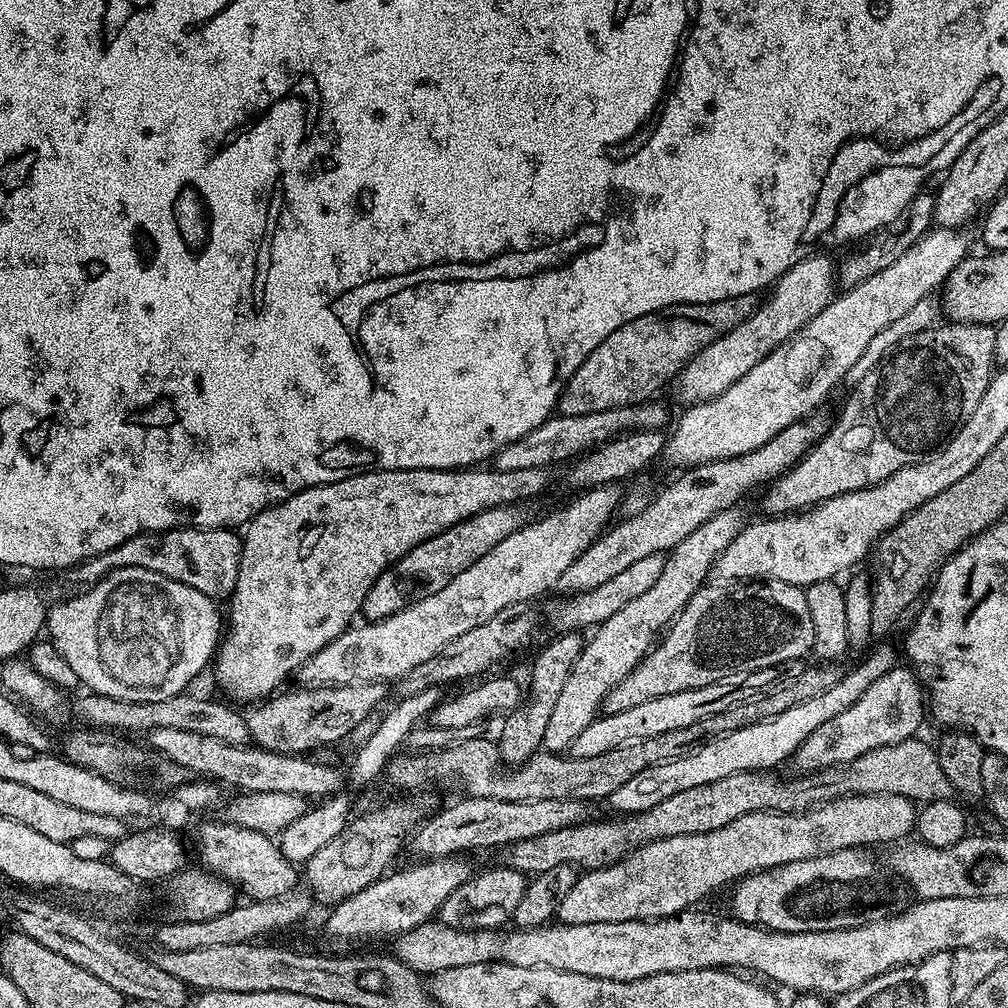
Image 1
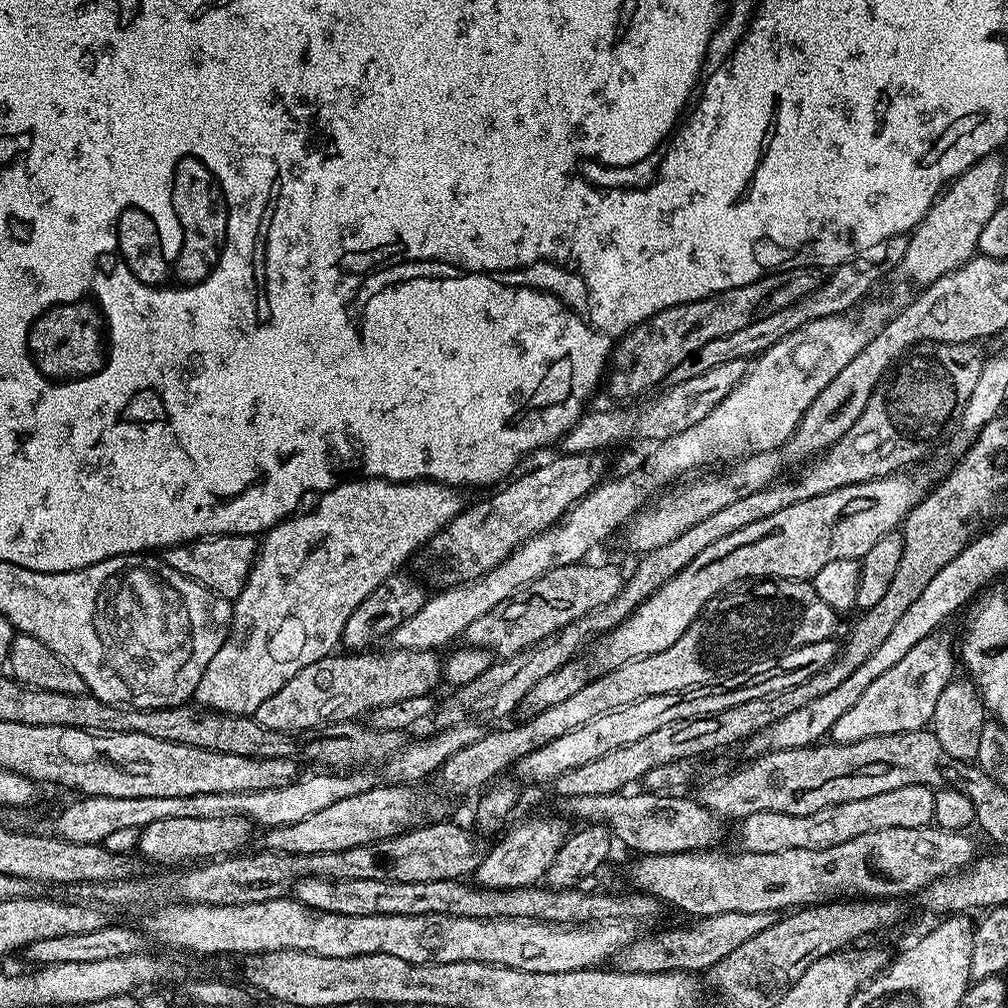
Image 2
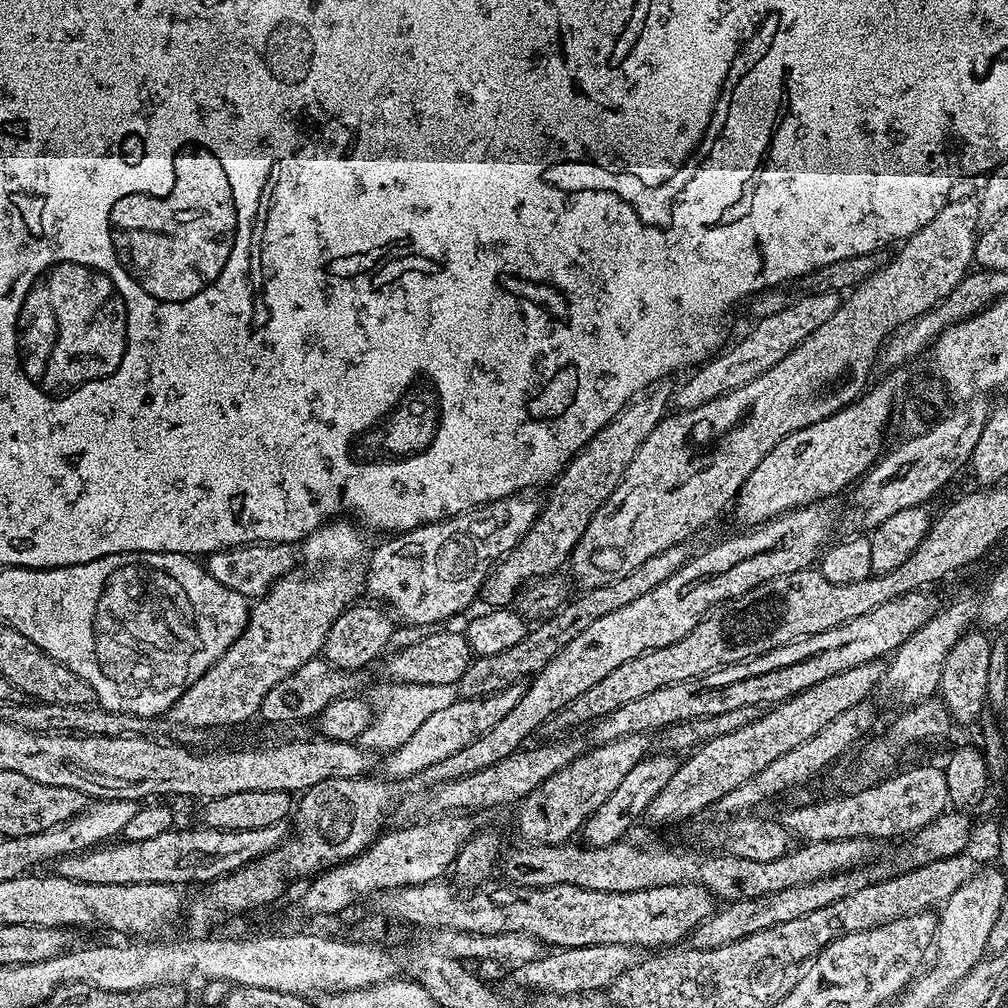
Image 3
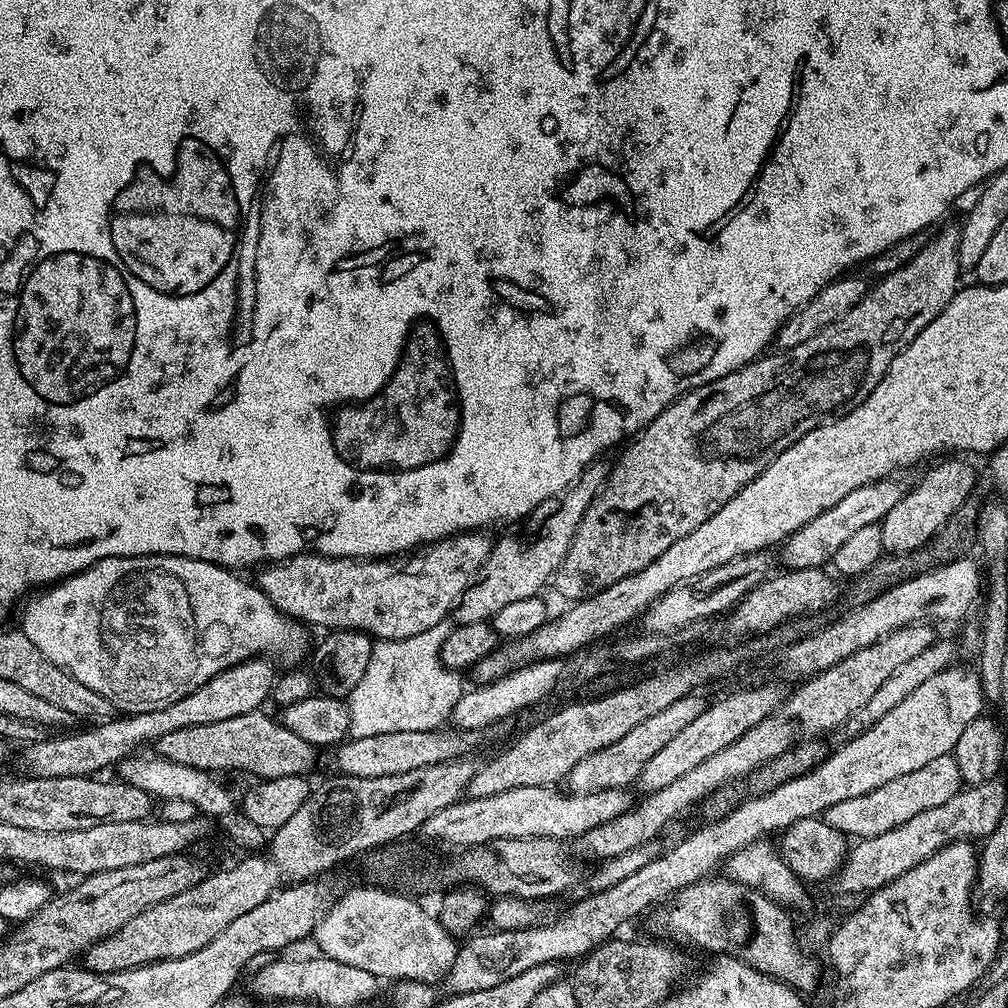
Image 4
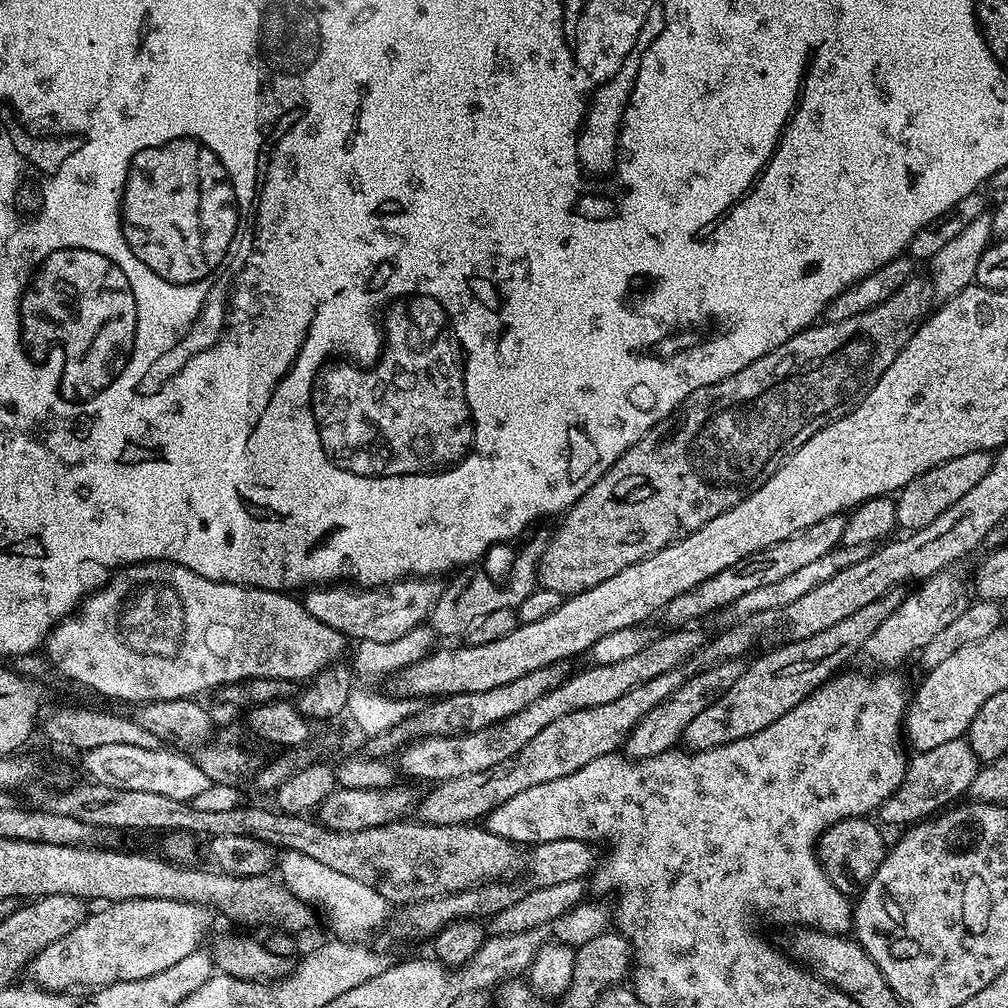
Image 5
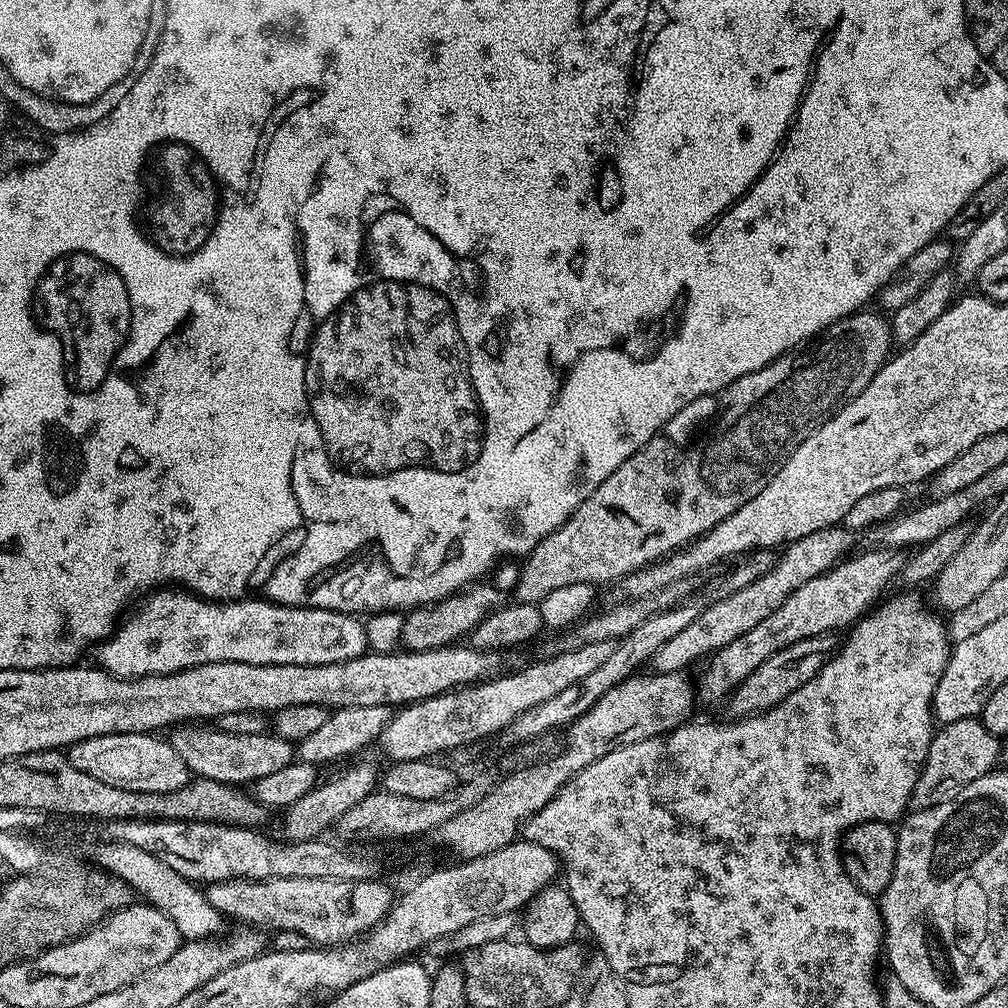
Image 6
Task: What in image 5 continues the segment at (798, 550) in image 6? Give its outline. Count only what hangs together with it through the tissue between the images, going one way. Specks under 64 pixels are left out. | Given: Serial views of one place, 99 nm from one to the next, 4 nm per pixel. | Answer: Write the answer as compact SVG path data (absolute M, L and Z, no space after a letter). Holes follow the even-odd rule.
M691 627L674 630L666 636L657 635L638 654L625 658L623 662L610 662L610 666L584 666L581 672L569 675L542 698L530 702L530 706L523 707L516 714L494 722L492 726L485 726L482 730L463 732L457 736L424 736L405 744L398 753L398 768L401 773L406 772L418 780L432 780L439 782L450 778L463 778L465 774L479 774L489 766L498 766L498 762L506 762L506 758L514 758L530 738L535 738L550 722L558 722L566 714L574 710L586 710L594 706L606 706L606 702L614 702L626 694L634 686L642 686L650 682L650 678L658 678L658 674L666 674L666 670L674 670L687 665L688 661L704 647L706 636L700 632L691 632Z

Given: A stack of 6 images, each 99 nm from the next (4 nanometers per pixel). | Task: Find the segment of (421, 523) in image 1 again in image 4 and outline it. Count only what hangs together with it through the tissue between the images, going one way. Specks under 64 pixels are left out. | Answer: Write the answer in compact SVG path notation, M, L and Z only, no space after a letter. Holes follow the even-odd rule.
M253 658L240 664L222 670L210 682L198 686L186 698L166 706L162 710L149 712L133 712L120 714L107 722L96 722L82 732L71 731L62 738L45 737L42 742L27 745L24 752L24 770L34 777L75 776L95 777L103 768L110 769L120 761L139 753L143 744L151 745L154 740L164 734L173 733L186 726L201 726L207 723L225 721L240 714L250 714L259 709L263 700L269 699L273 683L278 675L277 669L272 669L273 661L268 658Z

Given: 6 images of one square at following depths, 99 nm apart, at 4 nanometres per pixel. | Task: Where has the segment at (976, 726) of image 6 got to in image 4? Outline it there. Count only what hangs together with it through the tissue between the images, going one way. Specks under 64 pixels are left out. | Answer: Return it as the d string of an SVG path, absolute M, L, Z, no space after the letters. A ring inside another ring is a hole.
M955 755L943 756L911 774L902 774L902 778L893 778L886 782L886 786L878 786L878 790L870 790L866 794L858 794L858 798L846 798L846 802L838 802L838 806L830 806L822 814L822 819L843 836L856 840L878 838L878 834L886 834L886 830L894 830L894 826L910 822L910 818L922 814L922 810L942 806L942 802L954 798L961 787Z

